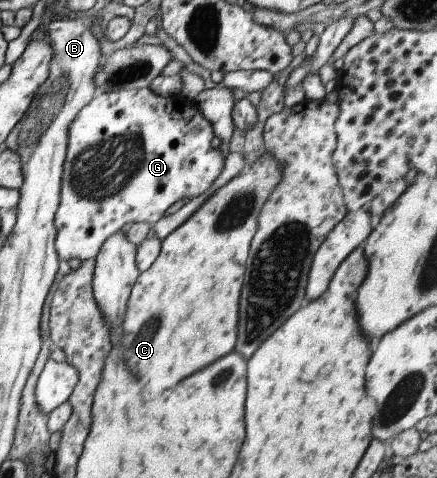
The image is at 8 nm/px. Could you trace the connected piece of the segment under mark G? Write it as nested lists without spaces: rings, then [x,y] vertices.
[[[148,87],[136,88],[136,90],[120,89],[117,92],[96,91],[92,100],[86,106],[80,108],[80,112],[78,112],[76,118],[70,122],[68,127],[68,144],[66,144],[66,158],[64,158],[64,164],[62,165],[59,203],[53,220],[56,230],[54,250],[56,250],[59,260],[67,261],[70,258],[76,258],[76,260],[84,261],[94,259],[102,246],[102,242],[110,234],[114,234],[116,230],[121,230],[120,227],[124,226],[124,224],[146,222],[151,226],[164,216],[164,212],[170,204],[178,202],[178,200],[188,201],[198,196],[198,194],[206,192],[206,188],[210,188],[210,184],[220,174],[225,158],[225,156],[220,154],[220,150],[212,148],[212,138],[214,138],[214,133],[210,123],[202,118],[202,114],[200,114],[193,101],[189,101],[181,94],[169,96],[168,98],[161,97],[150,92]]]

